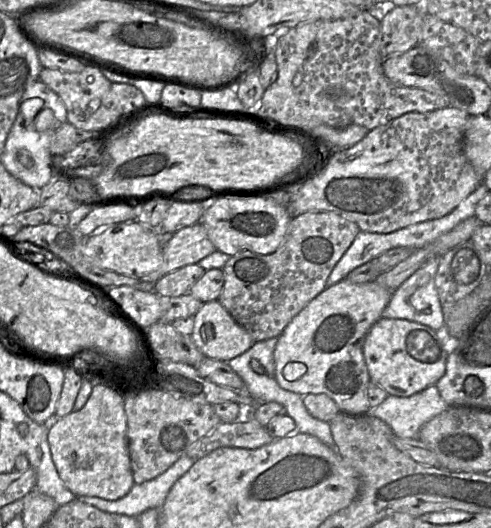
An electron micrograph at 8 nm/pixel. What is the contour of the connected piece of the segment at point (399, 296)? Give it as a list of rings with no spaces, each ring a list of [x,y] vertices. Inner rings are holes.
[[[440,258],[427,261],[392,293],[382,317],[417,322],[434,331],[443,328],[443,309],[435,285]]]

